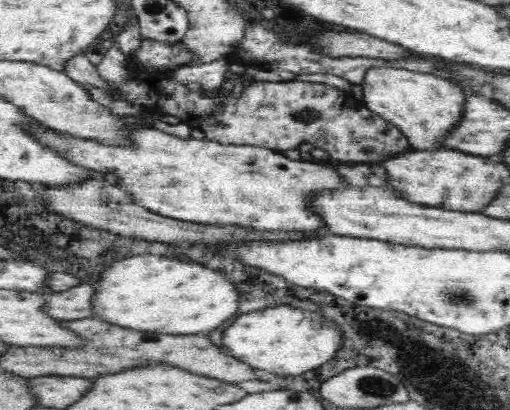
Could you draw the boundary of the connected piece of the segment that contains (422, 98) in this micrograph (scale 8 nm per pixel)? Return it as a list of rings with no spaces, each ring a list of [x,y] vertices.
[[[371,66],[364,75],[362,102],[365,108],[386,121],[392,122],[401,132],[407,136],[410,147],[420,150],[434,150],[441,147],[433,146],[437,143],[437,138],[457,122],[457,114],[461,114],[461,102],[465,100],[461,90],[453,86],[449,79],[437,77],[435,74],[426,74],[411,71],[401,66]]]

